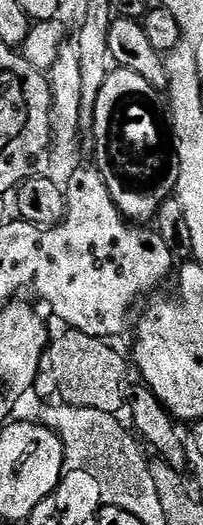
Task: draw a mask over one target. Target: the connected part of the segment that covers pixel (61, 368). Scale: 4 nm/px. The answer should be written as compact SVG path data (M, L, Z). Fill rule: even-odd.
M70 329L64 332L49 347L49 371L56 378L58 398L69 407L122 408L125 384L128 382L126 361L110 347L112 344L106 339Z

